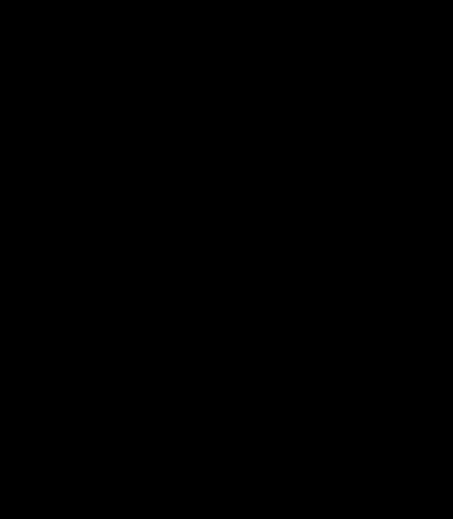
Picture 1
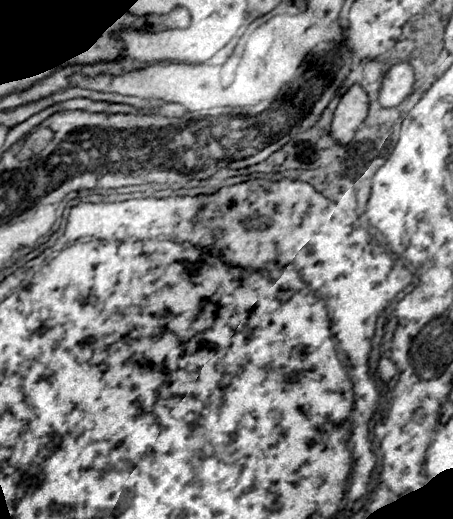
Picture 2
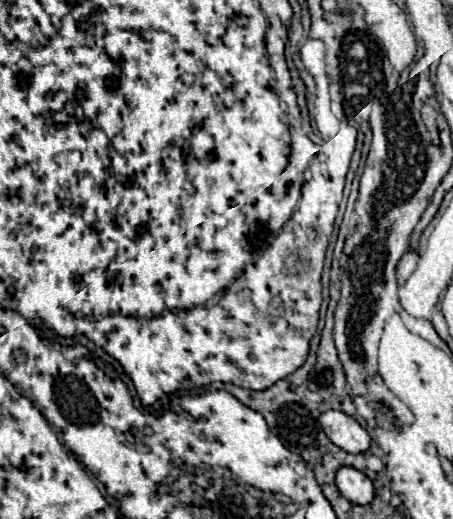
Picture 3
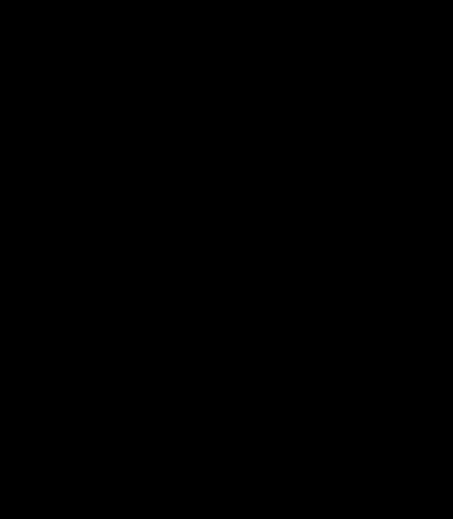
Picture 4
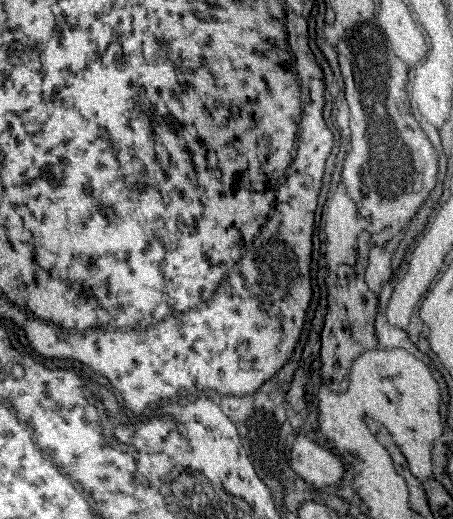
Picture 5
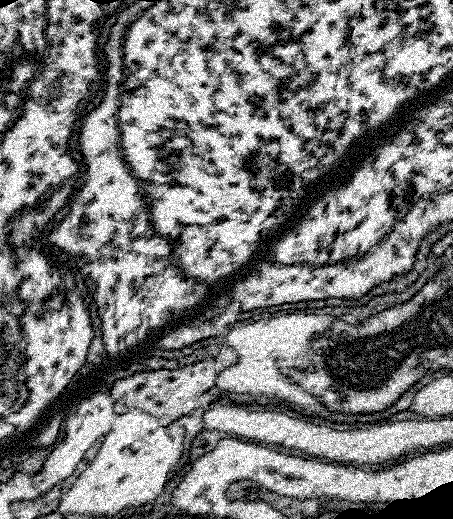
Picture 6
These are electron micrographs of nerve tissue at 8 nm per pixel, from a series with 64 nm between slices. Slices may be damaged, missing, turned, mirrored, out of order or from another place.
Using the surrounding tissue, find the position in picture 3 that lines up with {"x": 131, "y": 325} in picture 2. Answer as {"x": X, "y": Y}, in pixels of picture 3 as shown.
{"x": 191, "y": 170}

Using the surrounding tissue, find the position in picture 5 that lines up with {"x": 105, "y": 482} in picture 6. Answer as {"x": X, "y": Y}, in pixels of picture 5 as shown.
{"x": 411, "y": 426}

